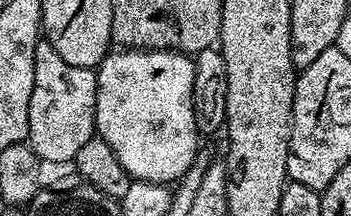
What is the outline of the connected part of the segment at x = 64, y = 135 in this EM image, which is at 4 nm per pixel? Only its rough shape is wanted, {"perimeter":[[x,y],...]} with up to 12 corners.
{"perimeter":[[34,51],[27,144],[75,162],[96,133],[96,74]]}

